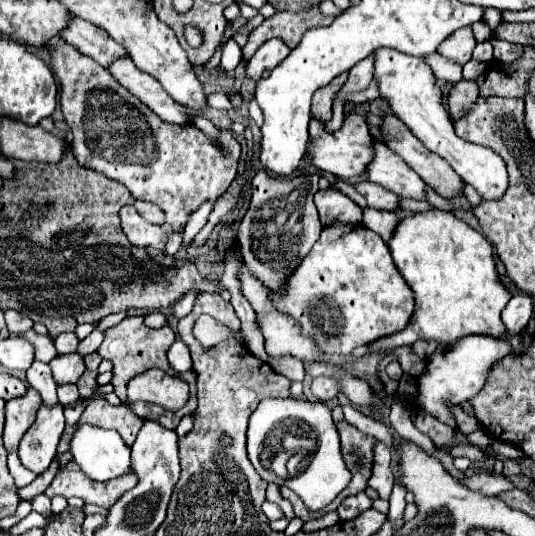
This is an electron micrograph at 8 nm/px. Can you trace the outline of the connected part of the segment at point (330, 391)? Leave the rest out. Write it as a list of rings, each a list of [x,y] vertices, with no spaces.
[[[317,377],[317,379],[313,379],[311,391],[319,401],[327,401],[339,393],[339,387],[337,387],[337,381],[331,377]]]

